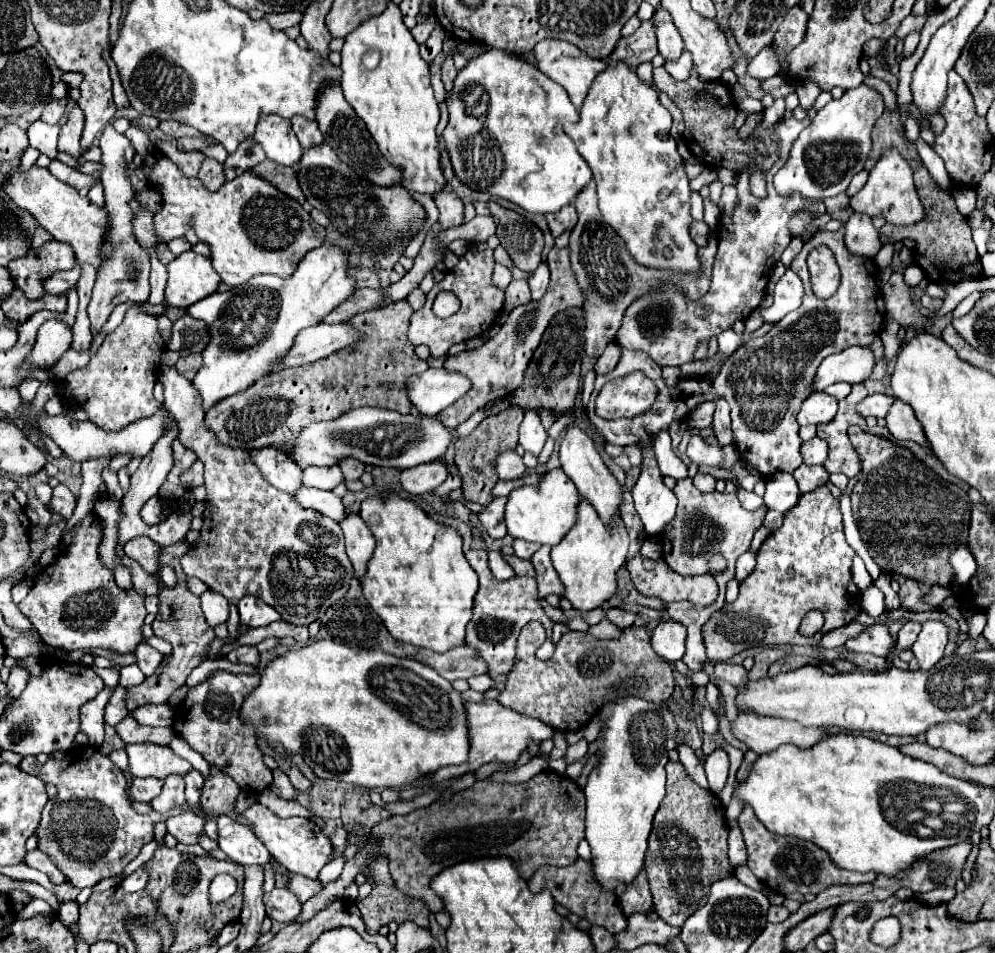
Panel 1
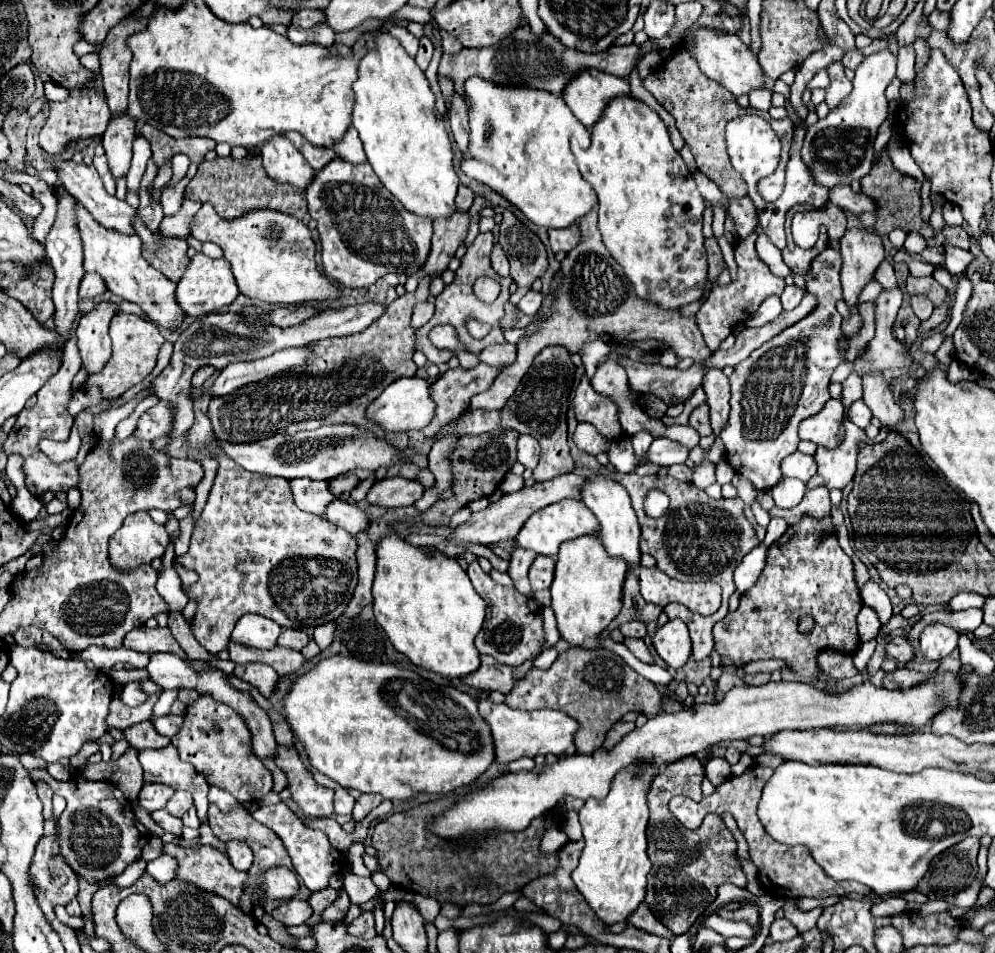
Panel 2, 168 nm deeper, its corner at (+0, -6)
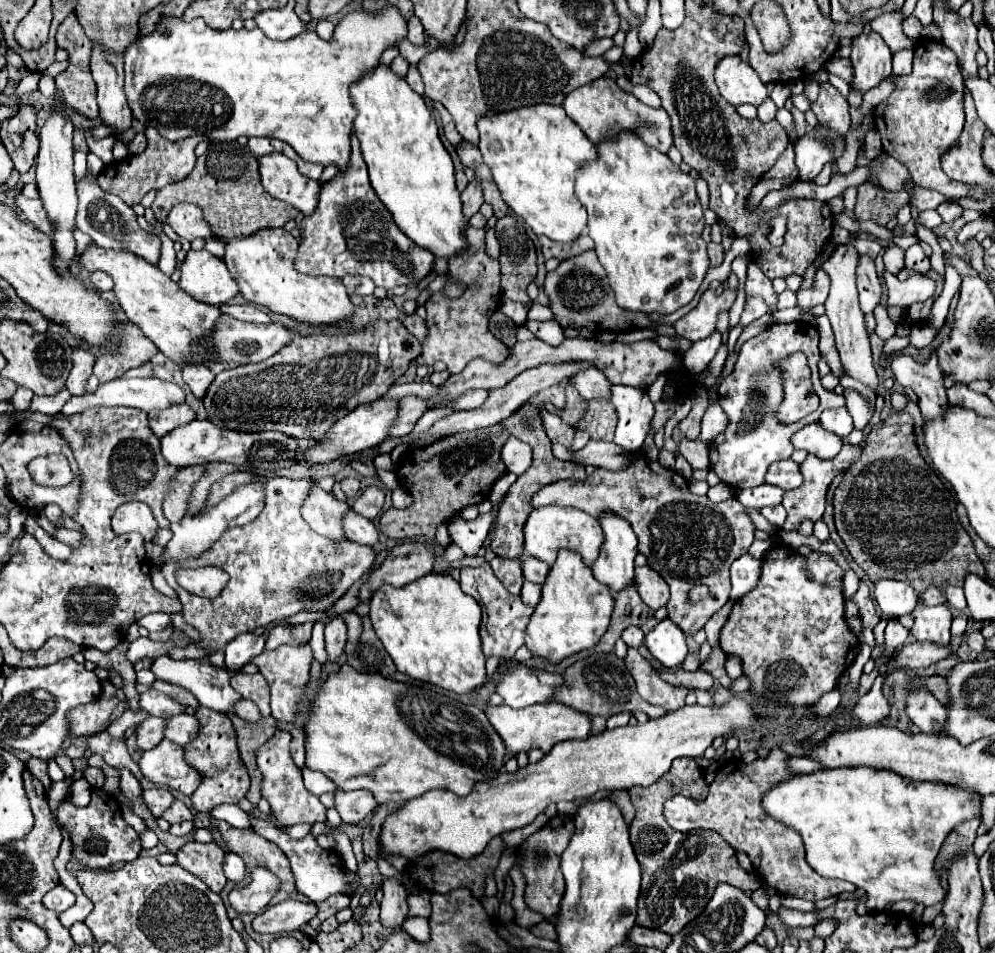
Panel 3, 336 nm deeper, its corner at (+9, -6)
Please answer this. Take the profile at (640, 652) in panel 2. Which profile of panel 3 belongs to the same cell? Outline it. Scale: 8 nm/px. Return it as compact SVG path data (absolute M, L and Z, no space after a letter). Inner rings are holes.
M627 648L625 666L637 684L639 696L649 704L663 706L665 710L677 710L685 704L685 696L689 690L663 682L659 672L639 654L637 648Z

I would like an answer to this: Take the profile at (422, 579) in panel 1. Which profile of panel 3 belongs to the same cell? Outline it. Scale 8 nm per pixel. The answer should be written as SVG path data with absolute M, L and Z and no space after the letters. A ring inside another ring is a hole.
M431 572L401 588L381 586L369 604L371 624L399 672L455 694L467 694L487 682L479 638L481 606L449 574Z

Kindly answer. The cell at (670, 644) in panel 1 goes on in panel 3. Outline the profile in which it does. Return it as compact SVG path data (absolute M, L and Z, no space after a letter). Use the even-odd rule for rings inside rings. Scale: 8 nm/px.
M669 618L659 622L647 636L645 646L649 652L665 666L675 668L679 666L687 656L687 644L685 634L679 630L677 624L673 624Z

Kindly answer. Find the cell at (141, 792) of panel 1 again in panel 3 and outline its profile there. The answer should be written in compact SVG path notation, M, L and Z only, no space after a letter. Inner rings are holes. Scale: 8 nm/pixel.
M149 788L149 790L143 790L143 802L145 806L151 810L153 816L161 816L173 802L173 794L169 790L163 790L163 788Z

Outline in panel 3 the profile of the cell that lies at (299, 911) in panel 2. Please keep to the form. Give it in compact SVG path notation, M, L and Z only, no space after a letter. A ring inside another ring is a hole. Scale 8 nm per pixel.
M285 900L275 906L269 906L265 912L261 912L253 920L253 928L255 928L255 932L261 932L261 934L293 932L299 926L307 924L315 914L317 914L317 908L313 902Z

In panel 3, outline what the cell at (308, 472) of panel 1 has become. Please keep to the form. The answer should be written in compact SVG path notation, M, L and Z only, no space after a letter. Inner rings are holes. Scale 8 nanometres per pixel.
M343 478L341 488L347 498L355 498L359 494L359 480L357 478Z

